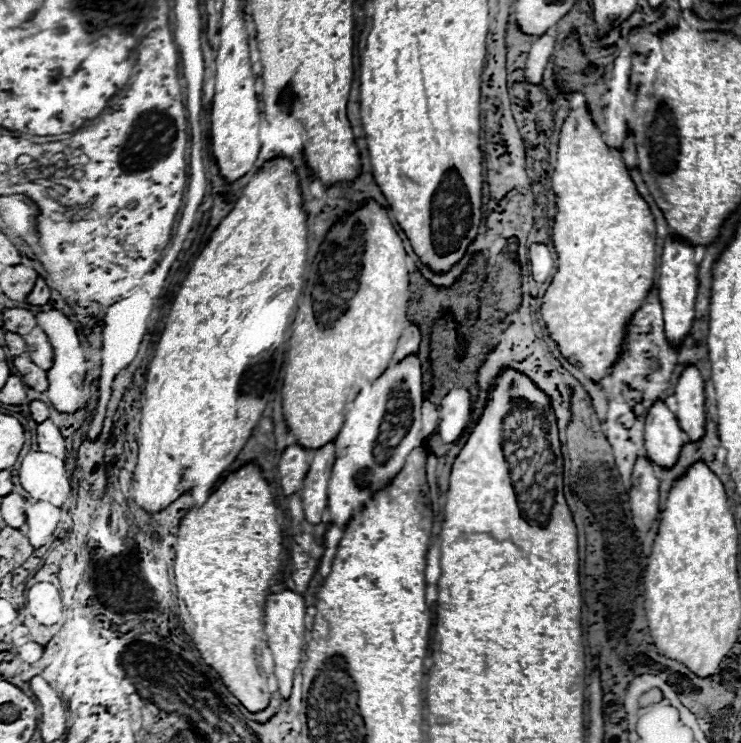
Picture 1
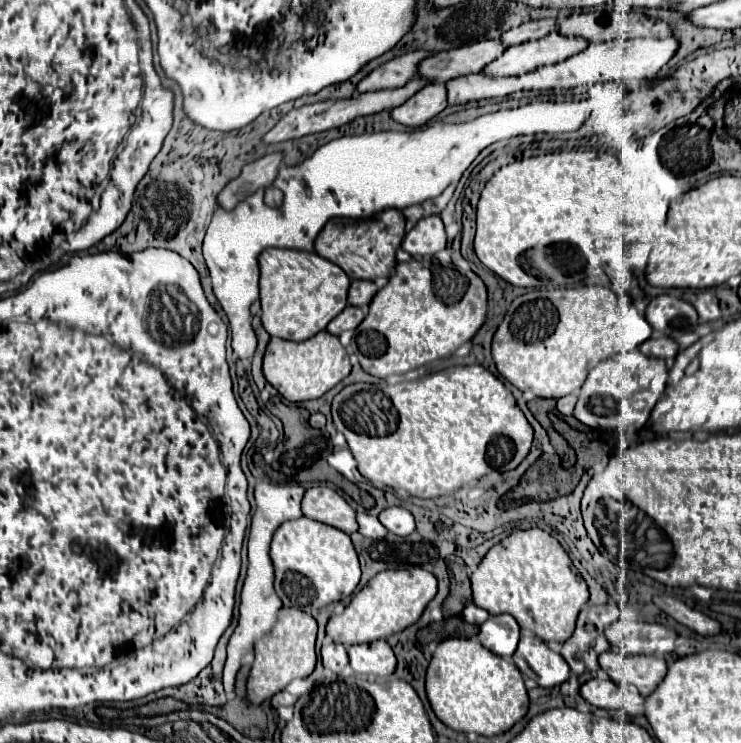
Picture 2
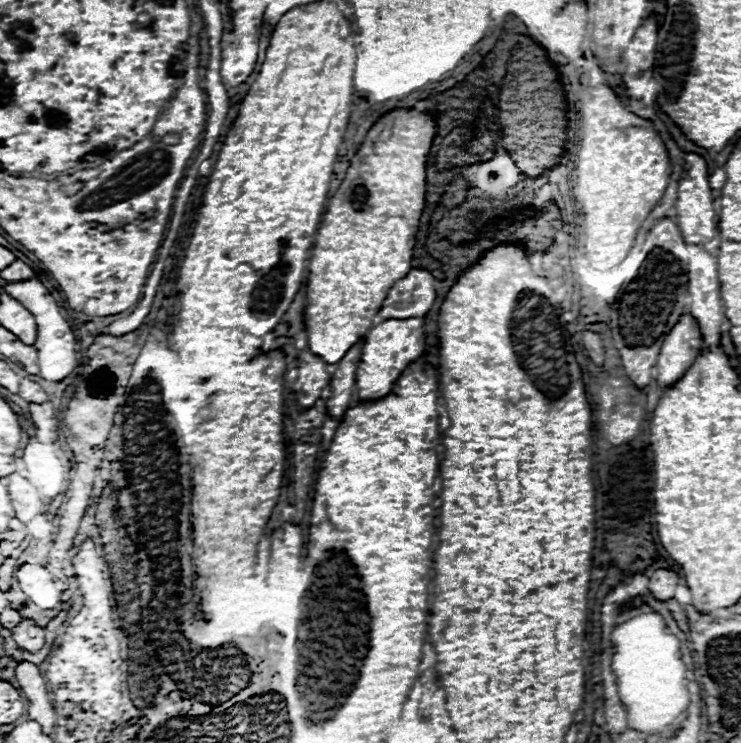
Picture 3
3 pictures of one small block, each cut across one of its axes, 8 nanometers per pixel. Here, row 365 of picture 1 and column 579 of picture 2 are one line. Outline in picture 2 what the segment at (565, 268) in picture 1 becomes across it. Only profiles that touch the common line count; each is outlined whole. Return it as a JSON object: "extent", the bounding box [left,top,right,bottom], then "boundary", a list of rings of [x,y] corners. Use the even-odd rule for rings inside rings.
{"extent":[470,528,588,642],"boundary":[[[540,528],[518,530],[492,546],[478,570],[470,574],[474,604],[496,614],[512,614],[520,628],[530,630],[544,642],[566,642],[574,634],[574,624],[584,602],[588,586],[568,552],[548,532]]]}

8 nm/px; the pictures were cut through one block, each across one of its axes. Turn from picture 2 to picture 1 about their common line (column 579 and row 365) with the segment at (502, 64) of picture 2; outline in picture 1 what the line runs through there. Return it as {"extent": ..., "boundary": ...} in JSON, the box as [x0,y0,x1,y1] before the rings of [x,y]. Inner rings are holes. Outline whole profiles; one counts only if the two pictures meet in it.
{"extent":[26,326,54,370],"boundary":[[[36,326],[28,336],[26,336],[26,348],[28,356],[36,366],[42,366],[42,370],[48,370],[52,366],[52,356],[54,350],[48,342],[48,336]]]}

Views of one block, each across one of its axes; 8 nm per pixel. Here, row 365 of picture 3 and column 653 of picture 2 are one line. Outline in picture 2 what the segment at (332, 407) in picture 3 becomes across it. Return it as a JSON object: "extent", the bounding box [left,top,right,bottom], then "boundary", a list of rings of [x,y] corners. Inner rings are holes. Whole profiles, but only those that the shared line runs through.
{"extent":[638,336,680,362],"boundary":[[[654,336],[654,338],[646,340],[638,350],[650,358],[662,358],[668,362],[672,362],[676,358],[676,354],[680,352],[676,340],[666,338],[666,336]]]}

